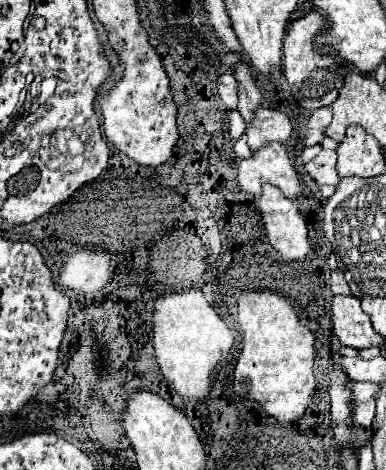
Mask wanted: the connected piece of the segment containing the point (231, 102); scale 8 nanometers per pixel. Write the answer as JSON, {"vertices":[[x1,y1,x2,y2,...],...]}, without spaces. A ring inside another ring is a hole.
{"vertices":[[225,72,219,78,219,96,229,110,235,110,239,104,239,82,233,72]]}

